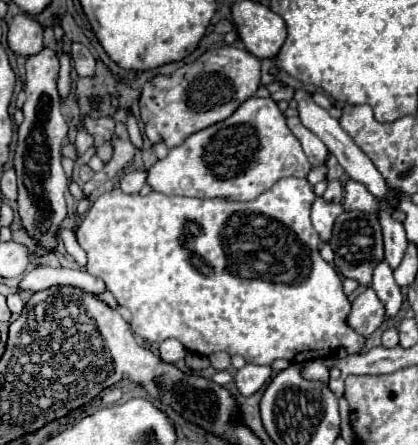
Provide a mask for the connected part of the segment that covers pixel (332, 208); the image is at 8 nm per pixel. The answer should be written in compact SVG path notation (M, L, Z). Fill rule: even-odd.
M317 197L317 201L313 203L311 209L311 219L313 219L313 227L319 233L319 237L323 241L329 241L335 219L343 213L341 205L333 205L333 203L325 203L321 197Z

